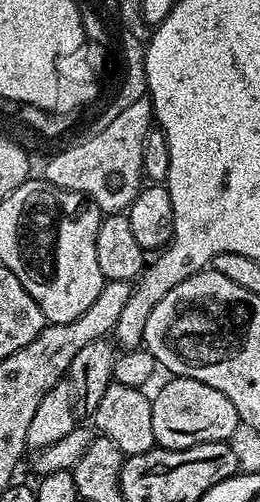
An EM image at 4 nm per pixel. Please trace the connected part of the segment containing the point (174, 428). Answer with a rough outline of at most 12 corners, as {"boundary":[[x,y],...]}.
{"boundary":[[168,379],[152,397],[161,449],[227,442],[242,425],[222,391]]}

